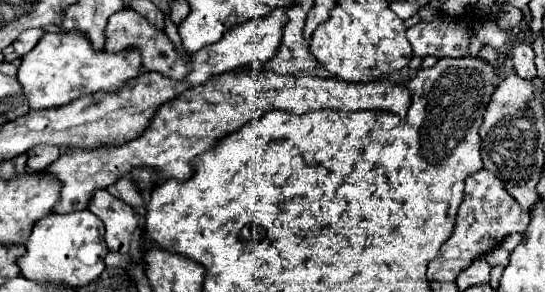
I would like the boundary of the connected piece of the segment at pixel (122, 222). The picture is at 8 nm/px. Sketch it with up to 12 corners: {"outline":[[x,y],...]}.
{"outline":[[97,190],[89,210],[105,224],[109,250],[129,254],[135,208]]}

